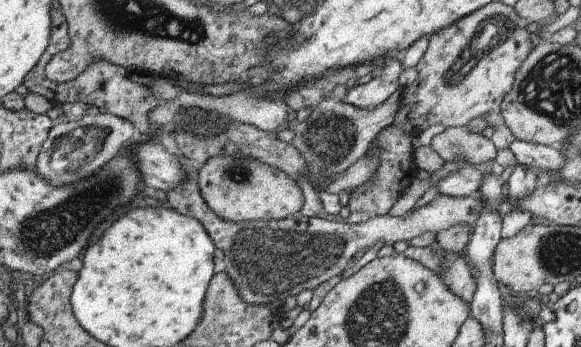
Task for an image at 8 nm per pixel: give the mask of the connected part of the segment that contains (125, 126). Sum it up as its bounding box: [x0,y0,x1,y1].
[35,112,142,187]

